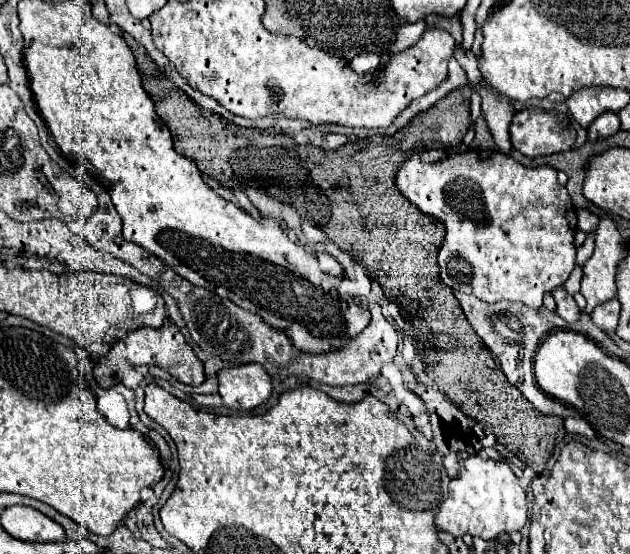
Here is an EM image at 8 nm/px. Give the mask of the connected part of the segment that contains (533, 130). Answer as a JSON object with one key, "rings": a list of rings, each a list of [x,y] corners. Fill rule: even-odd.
{"rings":[[[537,107],[517,111],[509,131],[513,149],[531,159],[569,151],[577,137],[571,117],[567,117],[565,125],[565,113],[545,111]]]}

